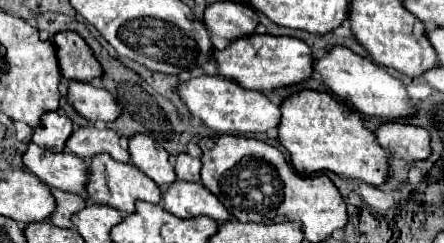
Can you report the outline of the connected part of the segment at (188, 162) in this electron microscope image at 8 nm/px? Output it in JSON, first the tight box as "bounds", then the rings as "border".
{"bounds":[175,153,201,181],"border":[[[187,153],[183,155],[177,155],[175,159],[175,173],[177,173],[177,179],[181,181],[201,181],[199,177],[199,171],[201,171],[201,159],[195,159]]]}

